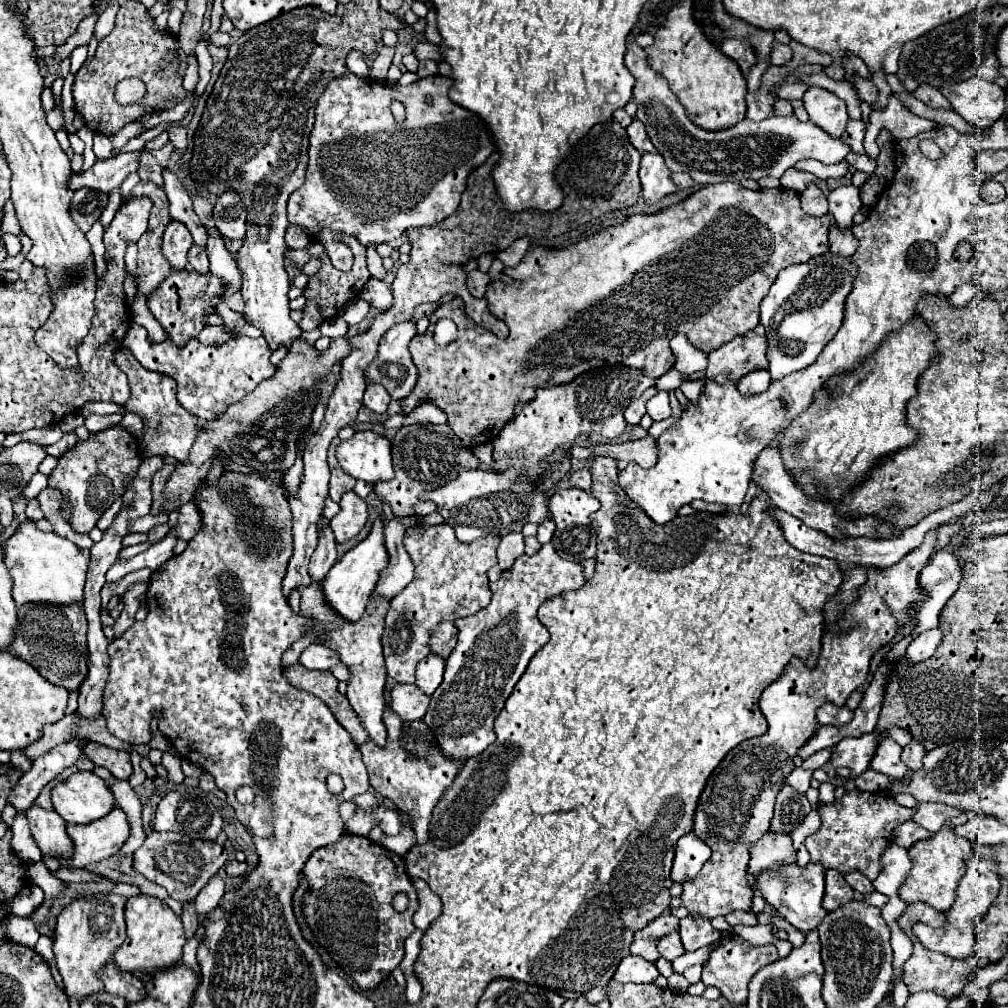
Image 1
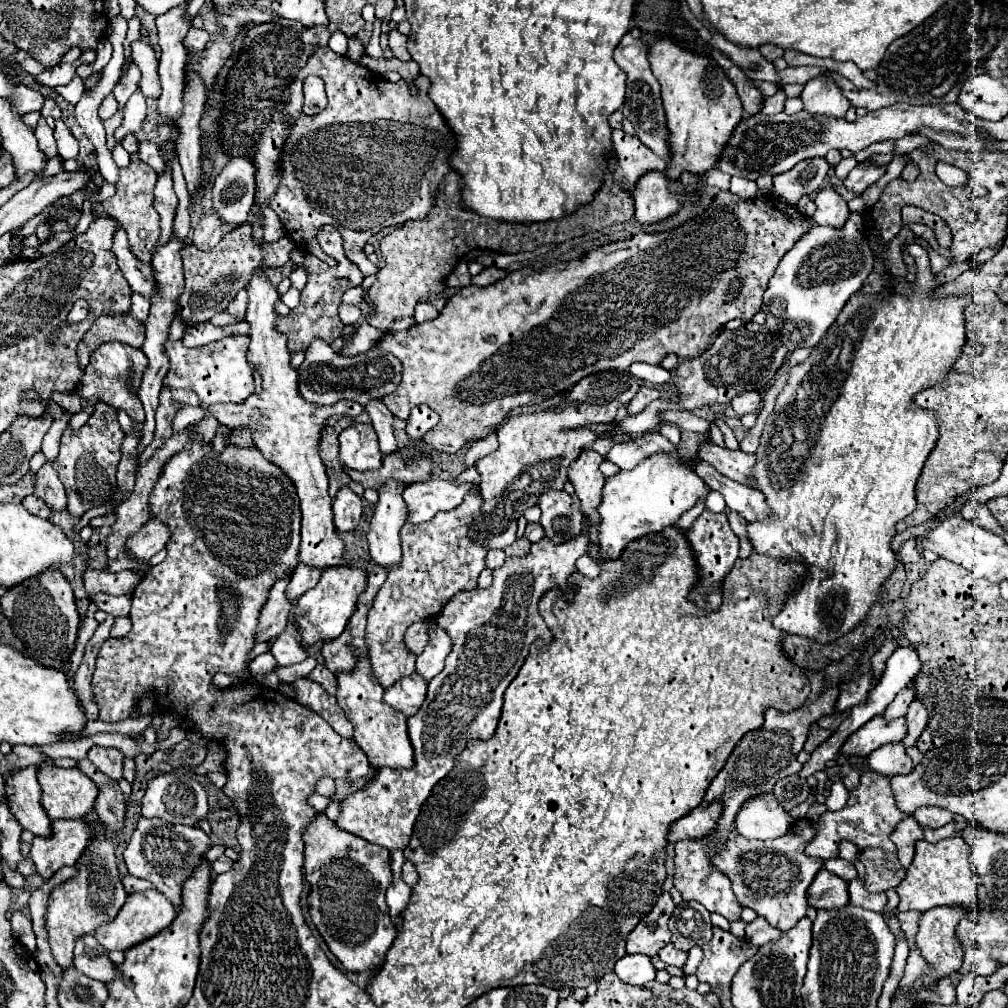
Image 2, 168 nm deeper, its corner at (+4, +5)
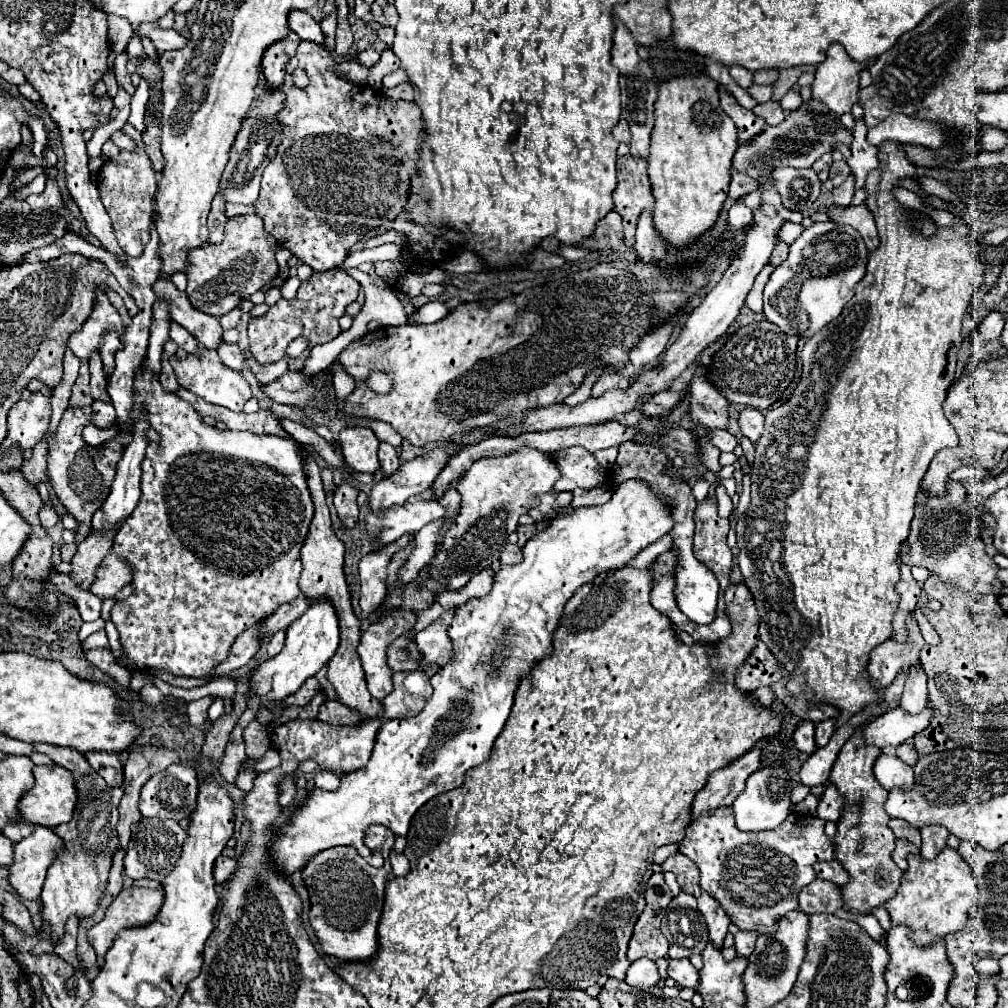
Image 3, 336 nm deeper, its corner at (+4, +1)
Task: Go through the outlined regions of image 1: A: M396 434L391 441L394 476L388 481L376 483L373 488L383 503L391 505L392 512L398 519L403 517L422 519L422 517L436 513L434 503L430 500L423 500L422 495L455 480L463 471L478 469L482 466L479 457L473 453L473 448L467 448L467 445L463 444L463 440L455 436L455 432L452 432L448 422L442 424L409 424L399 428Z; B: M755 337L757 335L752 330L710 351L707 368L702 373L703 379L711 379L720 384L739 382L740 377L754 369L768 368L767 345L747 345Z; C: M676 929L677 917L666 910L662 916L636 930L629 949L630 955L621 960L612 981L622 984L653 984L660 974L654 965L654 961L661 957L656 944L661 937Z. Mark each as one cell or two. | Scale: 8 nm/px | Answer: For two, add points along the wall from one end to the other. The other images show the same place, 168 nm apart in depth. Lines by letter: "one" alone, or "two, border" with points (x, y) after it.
A: one
B: one
C: two, border (630, 954), (642, 956), (653, 962)

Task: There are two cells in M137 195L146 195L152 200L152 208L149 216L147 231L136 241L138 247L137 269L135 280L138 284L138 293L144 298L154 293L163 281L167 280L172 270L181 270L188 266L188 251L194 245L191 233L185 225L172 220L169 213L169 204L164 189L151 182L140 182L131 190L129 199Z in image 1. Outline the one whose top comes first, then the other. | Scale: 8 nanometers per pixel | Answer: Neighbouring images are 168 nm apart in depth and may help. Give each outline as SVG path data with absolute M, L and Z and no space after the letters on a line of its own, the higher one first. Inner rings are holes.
M140 182L133 188L133 190L131 190L129 199L134 198L137 195L146 195L152 200L147 231L141 235L139 241L136 241L138 256L135 280L138 284L138 293L142 293L144 298L147 298L147 296L151 295L151 293L154 293L155 290L158 289L163 281L167 280L168 274L171 274L173 270L171 264L168 264L167 258L163 256L163 251L161 250L163 232L165 232L167 224L172 221L172 218L169 213L167 195L165 194L164 189L160 189L160 186L151 182Z
M172 220L163 232L161 250L167 258L168 264L174 270L181 270L188 266L188 251L194 245L191 233L185 225Z

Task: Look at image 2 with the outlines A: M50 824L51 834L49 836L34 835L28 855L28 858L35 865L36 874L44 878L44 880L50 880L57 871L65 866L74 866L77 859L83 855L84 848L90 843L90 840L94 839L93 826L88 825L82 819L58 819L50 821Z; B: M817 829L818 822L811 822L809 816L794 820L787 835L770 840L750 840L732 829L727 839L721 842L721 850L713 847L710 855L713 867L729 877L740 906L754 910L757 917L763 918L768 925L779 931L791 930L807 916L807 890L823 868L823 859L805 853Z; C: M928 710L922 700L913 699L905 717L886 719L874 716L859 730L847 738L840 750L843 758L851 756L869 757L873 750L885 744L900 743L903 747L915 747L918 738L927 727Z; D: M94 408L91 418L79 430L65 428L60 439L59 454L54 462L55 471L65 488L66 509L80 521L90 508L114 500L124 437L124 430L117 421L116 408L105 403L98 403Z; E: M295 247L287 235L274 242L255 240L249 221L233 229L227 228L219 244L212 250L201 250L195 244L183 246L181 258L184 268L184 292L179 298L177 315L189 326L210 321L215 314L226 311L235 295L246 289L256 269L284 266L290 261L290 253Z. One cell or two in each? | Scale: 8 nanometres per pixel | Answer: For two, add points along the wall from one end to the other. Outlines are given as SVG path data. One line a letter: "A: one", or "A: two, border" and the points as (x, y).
A: one
B: one
C: two, border (905, 717), (906, 734), (900, 743)
D: one
E: one

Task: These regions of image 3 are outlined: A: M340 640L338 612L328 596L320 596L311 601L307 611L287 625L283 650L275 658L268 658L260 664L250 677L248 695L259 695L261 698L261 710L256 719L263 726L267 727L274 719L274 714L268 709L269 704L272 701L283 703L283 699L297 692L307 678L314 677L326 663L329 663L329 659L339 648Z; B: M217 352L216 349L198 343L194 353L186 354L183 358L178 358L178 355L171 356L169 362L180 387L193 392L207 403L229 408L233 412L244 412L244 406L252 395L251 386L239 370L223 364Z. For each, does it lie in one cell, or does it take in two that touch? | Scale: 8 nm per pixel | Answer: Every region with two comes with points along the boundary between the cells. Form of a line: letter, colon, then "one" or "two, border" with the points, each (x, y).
A: one
B: one

